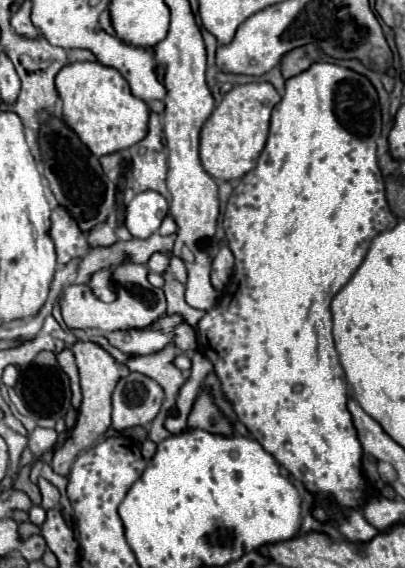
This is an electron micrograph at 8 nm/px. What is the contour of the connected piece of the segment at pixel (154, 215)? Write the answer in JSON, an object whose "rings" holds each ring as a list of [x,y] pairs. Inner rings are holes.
{"rings":[[[156,191],[138,193],[126,207],[126,227],[132,237],[146,239],[158,231],[162,219],[168,213],[166,199]]]}

